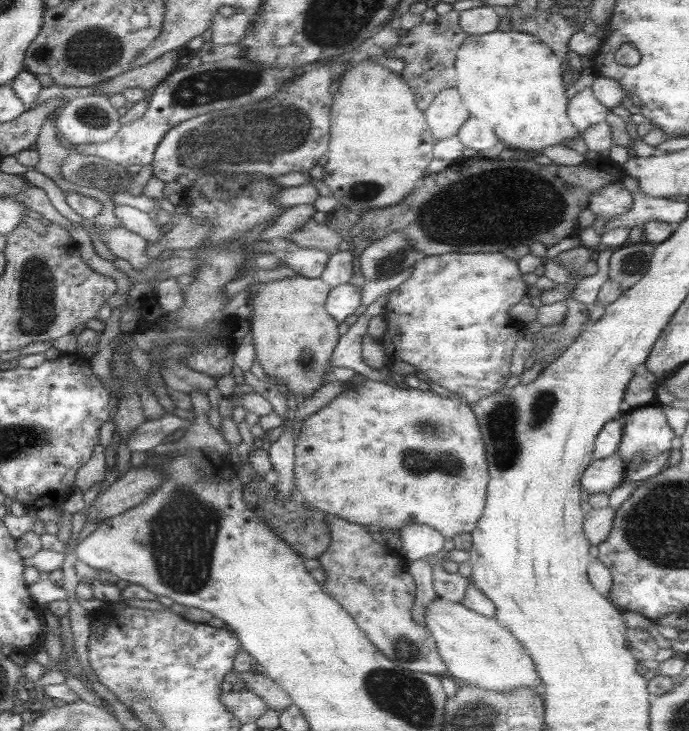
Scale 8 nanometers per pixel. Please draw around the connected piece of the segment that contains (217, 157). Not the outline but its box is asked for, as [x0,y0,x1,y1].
[152,62,344,182]

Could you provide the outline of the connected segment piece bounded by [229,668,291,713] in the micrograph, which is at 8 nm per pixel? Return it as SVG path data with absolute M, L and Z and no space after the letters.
M232 668L229 669L229 672L234 673L235 681L245 684L245 689L243 690L252 692L255 696L261 698L267 707L271 707L278 713L287 705L291 705L286 692L276 682L269 680L264 674L252 673L252 670L244 673L235 673Z

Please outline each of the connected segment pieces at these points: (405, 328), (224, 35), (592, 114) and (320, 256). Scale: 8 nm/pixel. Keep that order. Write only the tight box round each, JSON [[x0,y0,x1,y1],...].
[[380,253,529,404],[211,13,254,46],[565,89,609,134],[281,248,329,278]]

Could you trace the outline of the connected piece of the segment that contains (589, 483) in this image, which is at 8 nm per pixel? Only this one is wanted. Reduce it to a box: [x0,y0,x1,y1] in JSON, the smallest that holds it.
[579,455,623,495]

